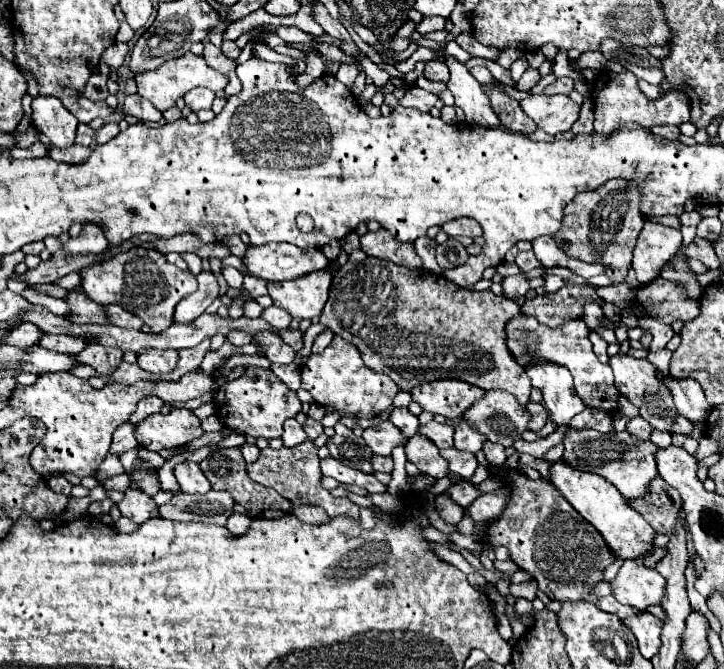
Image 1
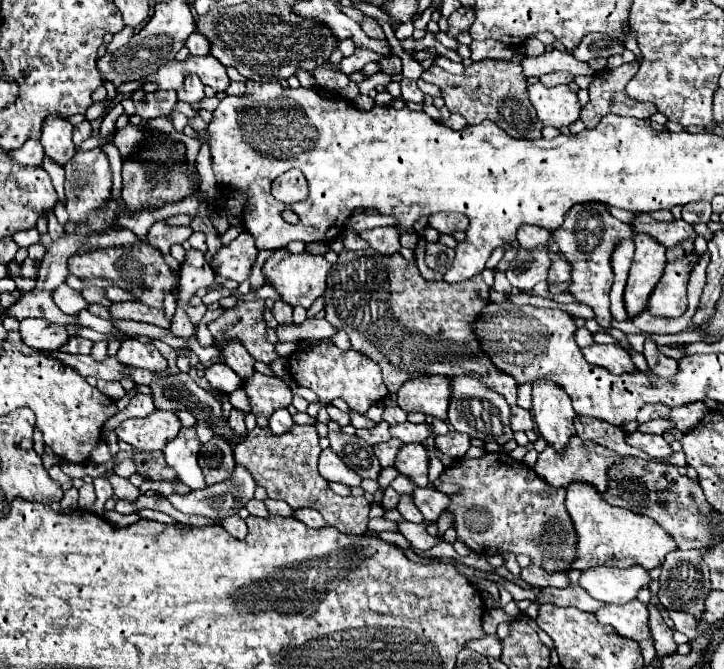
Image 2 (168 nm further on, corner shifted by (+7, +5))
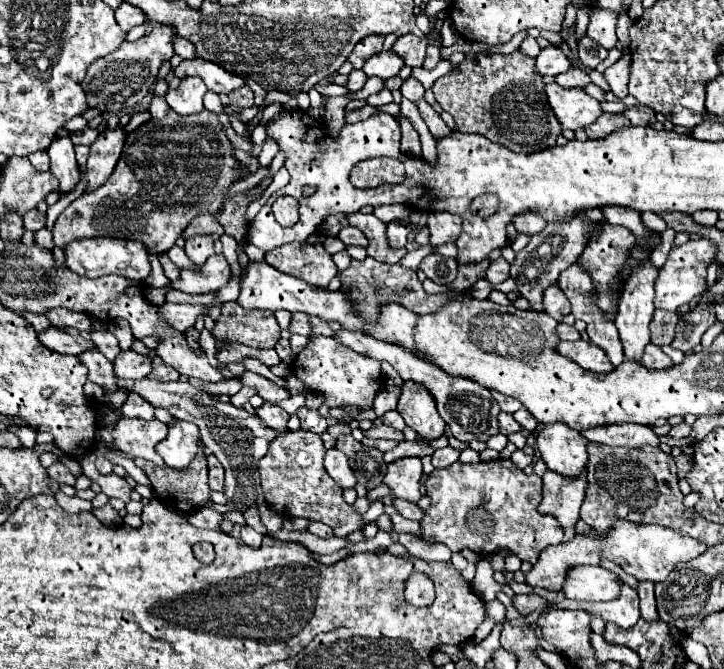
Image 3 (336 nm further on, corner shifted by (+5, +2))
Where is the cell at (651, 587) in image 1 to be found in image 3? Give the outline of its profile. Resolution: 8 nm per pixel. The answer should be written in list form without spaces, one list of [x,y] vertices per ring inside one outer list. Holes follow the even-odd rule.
[[[574,566],[568,572],[564,594],[566,598],[574,600],[588,600],[588,602],[608,602],[618,598],[622,588],[622,580],[602,568],[602,566]]]

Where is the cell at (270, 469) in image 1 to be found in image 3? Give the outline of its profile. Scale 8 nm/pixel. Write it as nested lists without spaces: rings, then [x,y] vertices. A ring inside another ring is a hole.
[[[310,430],[280,434],[274,442],[270,442],[266,456],[258,462],[264,498],[280,514],[320,520],[334,530],[334,536],[348,536],[354,530],[362,530],[364,520],[354,506],[344,502],[342,488],[326,474],[322,464],[324,454],[326,448],[322,444],[320,434],[314,434]]]

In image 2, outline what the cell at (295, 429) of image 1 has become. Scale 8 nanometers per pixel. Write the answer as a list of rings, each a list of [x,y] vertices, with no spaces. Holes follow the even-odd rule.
[[[286,409],[274,411],[274,413],[268,417],[268,427],[270,427],[270,431],[272,431],[272,433],[276,433],[276,435],[286,433],[292,425],[294,425],[292,415],[290,415]]]

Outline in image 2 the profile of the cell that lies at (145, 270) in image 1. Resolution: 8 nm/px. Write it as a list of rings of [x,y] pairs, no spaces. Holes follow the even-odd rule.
[[[134,243],[134,245],[122,245],[122,247],[106,247],[106,249],[92,249],[86,255],[72,255],[68,259],[68,271],[80,279],[92,279],[92,277],[108,277],[116,285],[132,291],[136,297],[140,297],[140,303],[148,307],[162,307],[164,295],[174,289],[178,277],[170,273],[170,267],[164,263],[162,253],[154,249],[148,243]],[[124,279],[124,283],[120,283]],[[146,285],[148,289],[140,289]]]

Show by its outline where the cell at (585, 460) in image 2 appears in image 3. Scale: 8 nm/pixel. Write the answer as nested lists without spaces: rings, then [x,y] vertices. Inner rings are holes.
[[[548,470],[542,480],[544,488],[538,510],[542,510],[542,514],[552,514],[558,518],[565,532],[563,542],[568,542],[574,537],[580,506],[586,498],[586,470],[578,478],[562,478],[562,474]],[[566,529],[570,529],[570,532],[566,532]]]

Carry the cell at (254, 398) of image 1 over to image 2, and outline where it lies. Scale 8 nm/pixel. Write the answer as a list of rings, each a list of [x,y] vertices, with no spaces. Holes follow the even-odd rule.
[[[254,373],[252,379],[244,383],[244,389],[250,397],[252,403],[252,413],[258,415],[272,415],[272,411],[286,409],[292,403],[292,391],[290,387],[276,379],[276,377],[266,377],[262,373]]]

